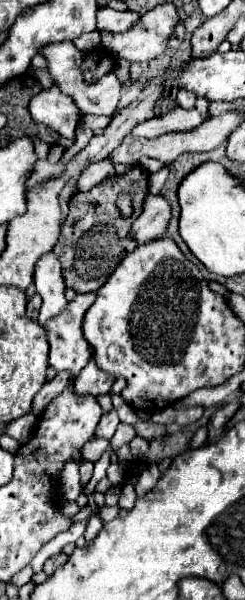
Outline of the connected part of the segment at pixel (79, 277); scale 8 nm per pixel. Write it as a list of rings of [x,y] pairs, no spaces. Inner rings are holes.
[[[135,166],[125,174],[115,174],[99,182],[99,186],[91,188],[87,194],[77,192],[69,204],[69,216],[61,226],[59,242],[55,244],[55,256],[63,266],[65,286],[75,292],[95,292],[99,290],[107,278],[113,274],[117,264],[135,250],[137,242],[129,236],[131,224],[141,214],[141,206],[145,202],[149,190],[149,172]],[[119,192],[129,192],[135,196],[135,212],[131,218],[121,218],[119,208],[115,206],[115,198]]]

